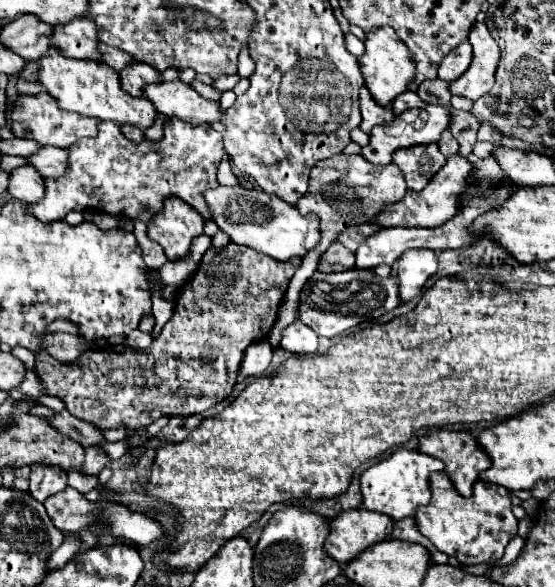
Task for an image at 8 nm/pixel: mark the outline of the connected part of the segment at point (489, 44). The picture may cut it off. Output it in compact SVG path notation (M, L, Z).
M485 23L473 25L469 33L469 43L473 45L471 67L457 81L451 83L451 93L475 101L493 87L495 71L499 65L499 45L495 43L495 39L491 39Z

